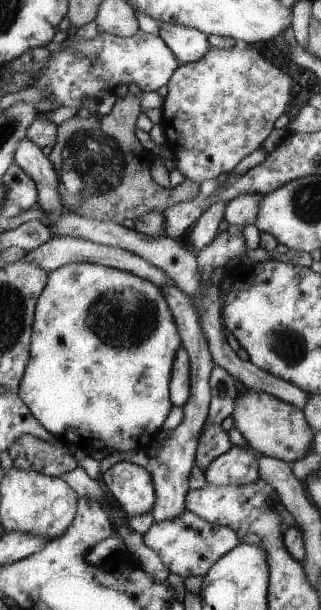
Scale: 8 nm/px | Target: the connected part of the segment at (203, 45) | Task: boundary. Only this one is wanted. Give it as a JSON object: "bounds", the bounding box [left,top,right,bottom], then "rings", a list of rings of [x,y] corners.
{"bounds":[158,23,210,65],"rings":[[[159,23],[158,26],[158,36],[180,65],[201,59],[210,48],[207,34],[197,28],[174,23]]]}

